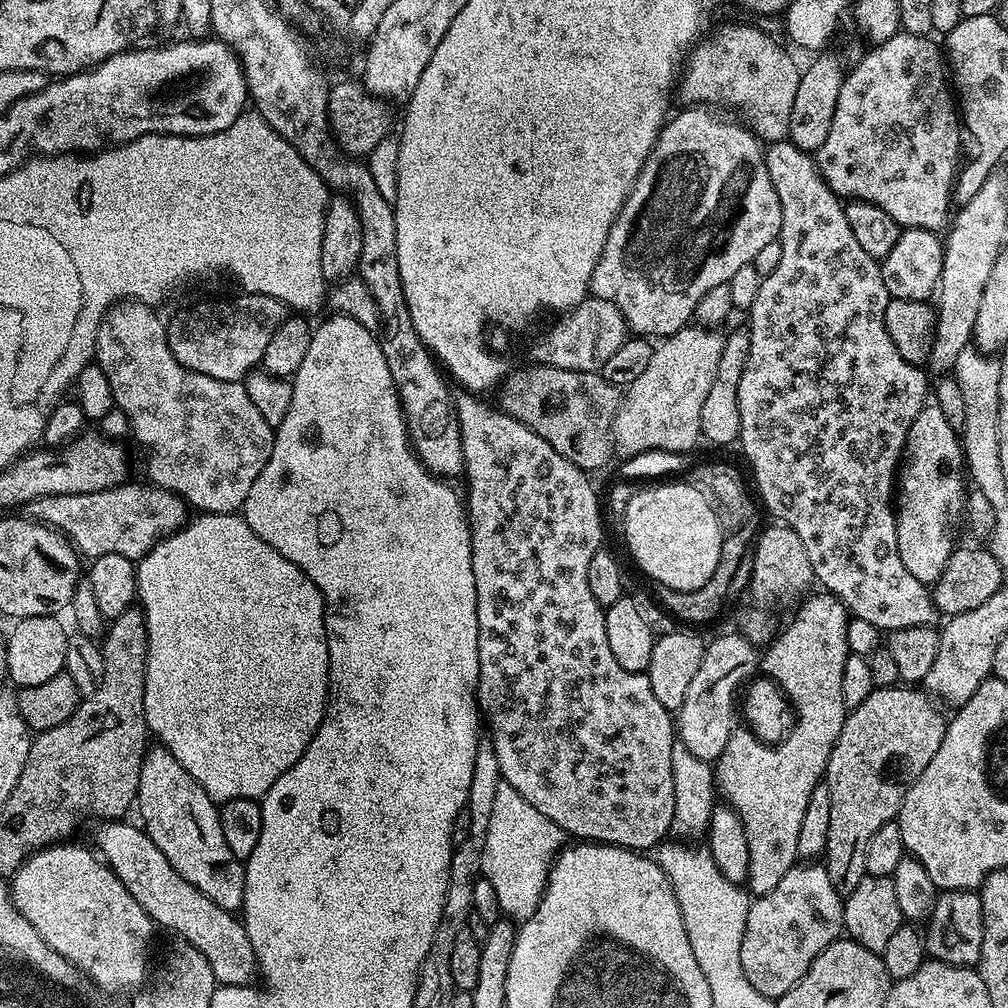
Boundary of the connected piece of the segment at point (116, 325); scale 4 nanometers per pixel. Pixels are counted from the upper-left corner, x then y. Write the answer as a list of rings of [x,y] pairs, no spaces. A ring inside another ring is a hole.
[[[129,298],[113,304],[108,309],[107,314],[104,315],[104,321],[100,323],[94,360],[95,363],[100,365],[102,374],[106,374],[106,382],[110,382],[112,403],[122,410],[122,414],[126,414],[131,439],[136,439],[148,451],[147,483],[155,484],[157,488],[162,490],[170,490],[175,496],[182,496],[189,509],[200,514],[213,516],[227,512],[239,513],[246,502],[246,494],[250,494],[250,486],[254,486],[254,478],[258,478],[258,474],[262,474],[262,466],[266,466],[266,462],[270,458],[274,430],[266,422],[266,418],[262,418],[262,414],[258,414],[254,402],[250,402],[250,394],[246,394],[243,383],[235,380],[210,378],[206,374],[198,374],[194,370],[182,366],[182,362],[178,362],[178,358],[174,358],[174,354],[168,345],[168,330],[165,321],[159,320],[152,312],[155,311],[149,305],[141,303],[138,299]]]

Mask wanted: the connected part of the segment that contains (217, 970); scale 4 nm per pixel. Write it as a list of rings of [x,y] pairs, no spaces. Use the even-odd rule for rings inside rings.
[[[121,818],[102,820],[95,825],[97,827],[97,845],[95,844],[95,847],[104,863],[120,879],[122,886],[126,886],[126,890],[130,890],[134,902],[138,902],[138,906],[142,906],[142,910],[146,910],[153,925],[160,927],[161,924],[162,927],[177,932],[176,936],[181,941],[202,952],[213,970],[214,978],[220,984],[252,984],[254,980],[252,975],[255,977],[258,969],[254,946],[250,946],[250,938],[244,929],[243,919],[239,915],[222,910],[222,906],[218,906],[218,902],[210,902],[210,898],[206,898],[206,894],[202,894],[202,890],[198,890],[198,886],[186,882],[186,878],[182,878],[182,874],[178,874],[178,870],[174,870],[174,866],[170,866],[170,862],[166,862],[166,854],[162,854],[162,850],[158,850],[158,846],[154,846],[154,842],[148,837],[148,833],[144,831],[143,827],[137,826],[135,823],[133,823],[134,825],[127,824],[128,822],[127,819]]]

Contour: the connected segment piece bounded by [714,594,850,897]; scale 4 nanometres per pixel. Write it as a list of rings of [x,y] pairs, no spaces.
[[[827,594],[819,595],[820,596],[809,595],[807,599],[803,601],[805,604],[801,606],[800,613],[789,622],[788,629],[782,634],[780,632],[779,635],[763,649],[762,659],[758,664],[759,671],[763,673],[765,677],[776,681],[787,696],[787,700],[794,713],[794,723],[791,731],[780,743],[775,745],[765,744],[749,730],[743,730],[743,732],[734,730],[726,742],[726,750],[722,750],[720,757],[714,761],[716,786],[719,795],[722,797],[723,803],[733,808],[738,814],[738,818],[742,818],[742,826],[746,830],[746,842],[750,846],[750,862],[752,863],[752,875],[750,877],[750,885],[752,884],[752,888],[750,887],[750,892],[753,897],[770,894],[770,890],[774,890],[774,886],[778,886],[778,882],[782,882],[786,870],[790,870],[797,863],[798,830],[802,830],[802,814],[806,814],[806,802],[810,802],[810,794],[814,794],[814,786],[825,779],[828,770],[828,759],[834,750],[834,742],[838,742],[838,734],[842,734],[842,726],[844,725],[846,709],[842,702],[842,666],[846,666],[846,658],[850,655],[848,647],[846,646],[846,626],[850,619],[850,613],[837,596],[829,596]]]

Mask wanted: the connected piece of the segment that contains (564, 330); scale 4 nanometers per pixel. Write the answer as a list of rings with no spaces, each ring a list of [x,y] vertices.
[[[589,295],[578,306],[565,313],[561,320],[548,334],[546,341],[538,345],[534,350],[535,363],[543,367],[558,368],[564,370],[578,370],[579,372],[599,372],[609,358],[622,346],[624,340],[629,339],[630,329],[624,321],[624,316],[616,306],[606,302],[602,298]]]

